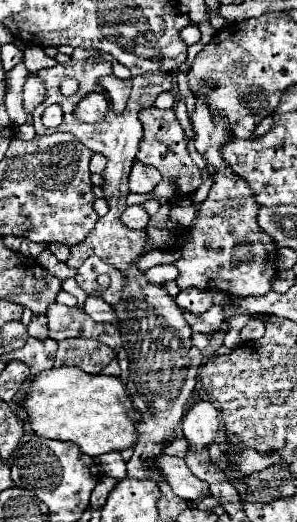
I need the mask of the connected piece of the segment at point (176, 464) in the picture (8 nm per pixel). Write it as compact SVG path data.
M160 455L156 463L150 463L150 467L158 467L162 477L170 483L172 491L186 499L186 501L196 501L208 495L208 483L200 481L192 471L186 467L184 459L180 457L170 457L170 455Z

